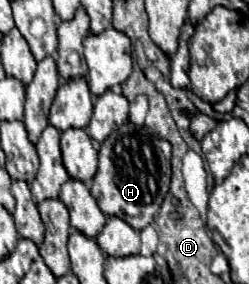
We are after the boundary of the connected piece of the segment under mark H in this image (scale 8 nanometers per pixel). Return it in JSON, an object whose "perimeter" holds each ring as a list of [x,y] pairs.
{"perimeter":[[[126,121],[114,129],[102,143],[98,151],[98,171],[92,179],[92,195],[104,215],[118,215],[134,229],[142,229],[154,221],[160,205],[170,187],[170,161],[172,145],[150,133],[146,127],[136,127]]]}

